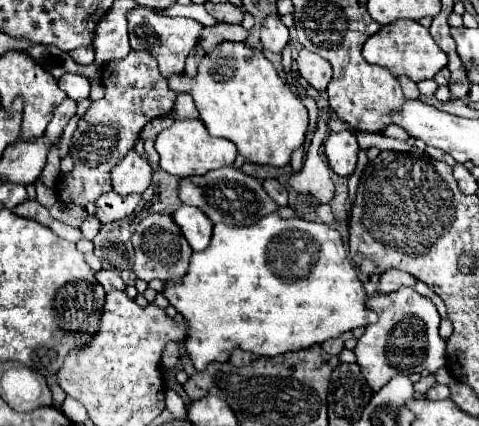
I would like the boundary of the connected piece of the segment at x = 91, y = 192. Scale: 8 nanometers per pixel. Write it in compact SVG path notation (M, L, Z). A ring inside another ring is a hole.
M131 50L129 56L109 62L101 70L101 82L105 98L91 102L73 134L71 158L75 160L75 168L69 174L61 174L57 182L57 194L63 204L85 206L109 192L109 172L113 164L119 164L125 158L149 120L171 114L175 106L177 94L167 86L167 78L161 76L157 62L149 52Z

